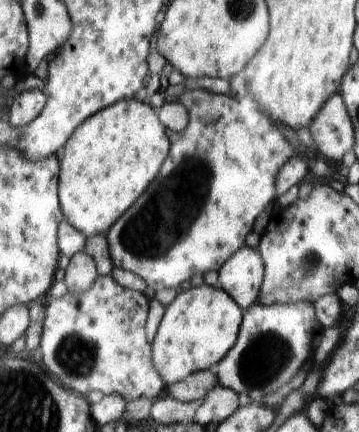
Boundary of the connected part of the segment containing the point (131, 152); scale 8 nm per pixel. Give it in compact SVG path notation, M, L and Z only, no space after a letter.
M123 99L95 113L76 129L64 148L59 164L59 202L63 216L74 229L86 237L106 236L114 222L159 175L160 167L170 155L171 141L167 136L168 129L158 118L150 105L135 99Z

